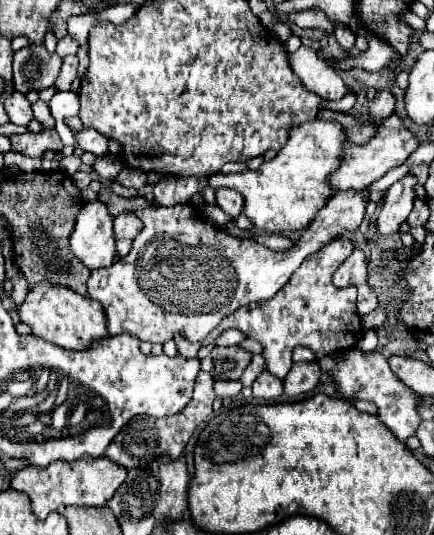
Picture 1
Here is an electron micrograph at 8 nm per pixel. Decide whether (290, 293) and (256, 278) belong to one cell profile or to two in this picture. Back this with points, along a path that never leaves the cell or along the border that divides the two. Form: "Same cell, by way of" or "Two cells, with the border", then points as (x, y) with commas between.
Two cells, with the border (222, 321), (243, 306), (273, 298), (289, 281), (295, 270), (299, 269), (303, 260), (322, 249)

